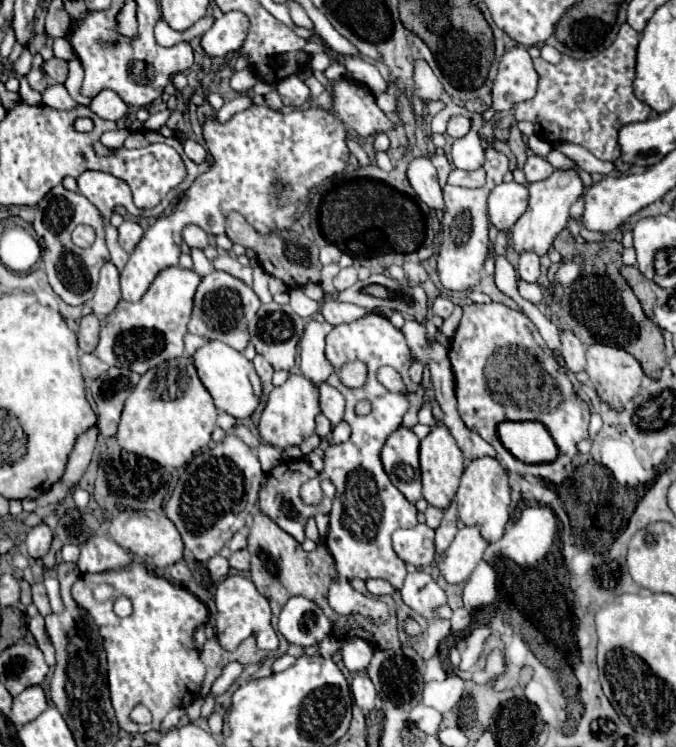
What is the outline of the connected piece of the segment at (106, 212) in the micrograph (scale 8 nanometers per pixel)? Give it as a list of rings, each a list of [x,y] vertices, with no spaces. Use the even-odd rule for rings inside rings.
[[[84,171],[78,179],[78,191],[90,201],[94,203],[100,213],[104,215],[104,219],[108,221],[112,215],[112,209],[122,205],[126,207],[126,211],[134,217],[160,217],[164,213],[166,199],[160,205],[160,211],[144,211],[138,209],[132,203],[132,193],[126,181],[110,175],[110,173],[102,173],[102,171]]]

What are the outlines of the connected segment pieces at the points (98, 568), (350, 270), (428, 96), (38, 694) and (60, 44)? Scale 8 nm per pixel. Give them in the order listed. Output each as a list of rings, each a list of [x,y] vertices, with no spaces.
[[[96,535],[92,541],[86,541],[80,549],[78,567],[82,573],[104,573],[110,569],[128,567],[134,561],[134,557],[116,545],[112,539]]]
[[[346,267],[346,269],[340,269],[340,273],[334,279],[334,285],[336,285],[338,291],[344,291],[344,289],[352,287],[356,281],[358,281],[356,267]]]
[[[416,61],[416,65],[414,65],[414,83],[416,83],[414,95],[422,97],[424,101],[436,101],[436,99],[448,101],[446,91],[442,89],[440,81],[436,79],[436,75],[432,73],[432,69],[428,67],[426,61]]]
[[[38,685],[28,687],[18,697],[14,697],[10,721],[16,725],[16,729],[20,729],[22,725],[34,721],[46,707],[48,707],[48,703],[46,703],[46,695],[44,695],[42,687],[38,687]]]
[[[62,37],[62,39],[56,39],[52,47],[54,47],[54,57],[58,57],[58,59],[64,59],[64,61],[76,59],[76,53],[74,53],[74,49],[72,49],[72,45],[70,45],[70,41],[68,41],[66,37]]]

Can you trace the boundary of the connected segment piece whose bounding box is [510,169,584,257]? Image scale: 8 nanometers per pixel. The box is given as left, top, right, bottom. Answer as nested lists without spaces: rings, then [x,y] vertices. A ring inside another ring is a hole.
[[[556,169],[548,179],[532,183],[528,209],[510,229],[512,249],[518,253],[534,251],[538,257],[546,255],[548,249],[552,247],[552,241],[566,227],[566,221],[570,217],[570,205],[580,199],[582,189],[584,189],[582,181],[580,181],[580,177],[576,177],[576,173],[572,173],[572,169],[570,171],[558,171]]]

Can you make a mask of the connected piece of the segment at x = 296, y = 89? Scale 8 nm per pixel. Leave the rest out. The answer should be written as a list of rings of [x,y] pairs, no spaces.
[[[290,75],[286,79],[282,79],[278,83],[278,93],[282,97],[282,103],[284,105],[290,105],[290,107],[300,107],[308,101],[310,97],[310,89],[306,87],[304,81],[300,81],[296,75]]]

